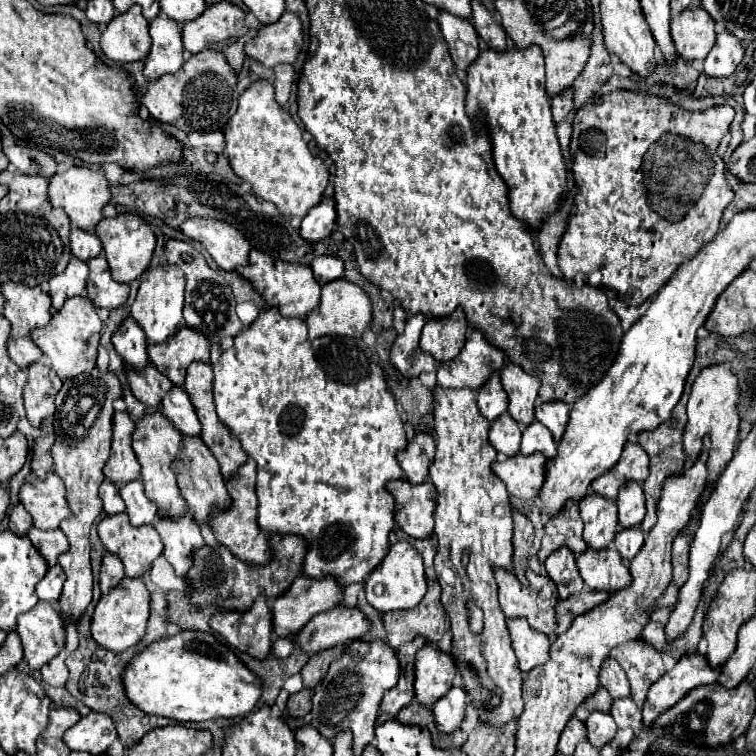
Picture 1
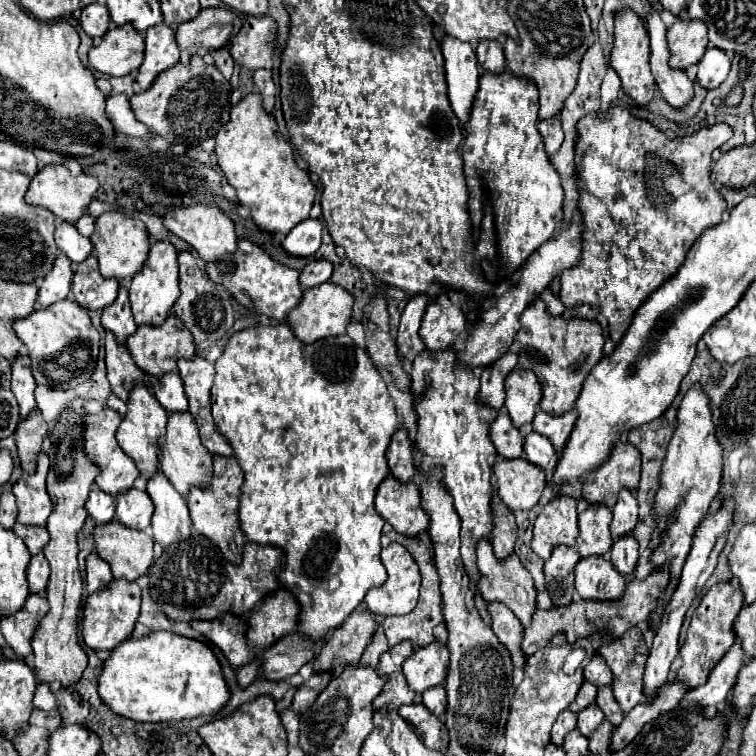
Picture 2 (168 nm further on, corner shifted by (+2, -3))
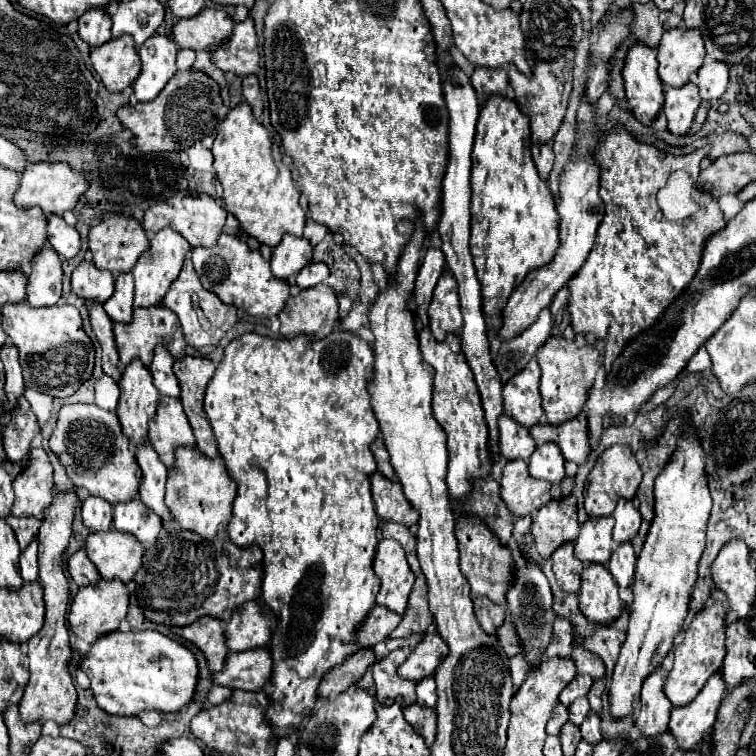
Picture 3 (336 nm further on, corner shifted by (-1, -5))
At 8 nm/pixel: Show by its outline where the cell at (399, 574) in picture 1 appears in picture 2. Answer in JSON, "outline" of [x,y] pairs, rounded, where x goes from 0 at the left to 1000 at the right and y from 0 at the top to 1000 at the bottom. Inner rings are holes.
{"outline":[[[519,717],[503,730],[503,741],[513,757],[513,767],[503,778],[492,778],[484,786],[487,807],[503,815],[529,815],[545,810],[545,804],[553,799],[553,778],[556,778],[556,757],[550,751],[550,743],[540,728],[534,728],[532,720]]]}

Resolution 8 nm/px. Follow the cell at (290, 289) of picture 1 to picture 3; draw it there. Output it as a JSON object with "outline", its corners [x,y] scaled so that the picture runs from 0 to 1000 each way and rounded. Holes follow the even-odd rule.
{"outline":[[[292,310],[287,325],[276,331],[255,328],[253,344],[266,368],[266,376],[274,384],[284,386],[298,402],[321,407],[329,418],[366,418],[382,394],[382,373],[364,368],[356,354],[356,347],[345,341],[343,331],[329,328],[327,320],[321,320],[313,312]]]}

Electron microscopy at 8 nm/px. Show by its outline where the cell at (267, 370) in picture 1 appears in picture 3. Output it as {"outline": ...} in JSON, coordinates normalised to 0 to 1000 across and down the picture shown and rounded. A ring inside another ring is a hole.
{"outline":[[[443,437],[438,442],[438,447],[427,447],[427,450],[411,447],[411,452],[403,444],[396,444],[390,450],[380,450],[380,447],[361,450],[353,444],[343,444],[343,442],[321,442],[321,444],[303,452],[303,458],[298,460],[295,476],[287,484],[287,492],[282,495],[282,500],[274,508],[271,545],[279,558],[282,571],[287,577],[290,601],[295,603],[306,632],[311,632],[316,640],[311,669],[308,669],[308,685],[303,693],[303,709],[306,709],[306,717],[311,717],[313,722],[332,722],[332,717],[345,722],[345,728],[351,733],[351,759],[348,759],[345,791],[372,820],[372,823],[366,823],[366,836],[361,839],[361,847],[356,852],[358,868],[361,868],[358,902],[364,907],[364,915],[356,921],[358,937],[353,942],[356,955],[361,955],[361,966],[369,976],[382,974],[388,963],[396,963],[401,944],[411,944],[417,926],[419,926],[419,907],[422,907],[427,892],[433,886],[438,886],[440,881],[446,881],[448,876],[454,876],[456,868],[475,860],[472,849],[467,844],[467,833],[480,823],[480,817],[485,815],[485,810],[496,799],[496,788],[501,783],[501,762],[496,762],[496,757],[493,757],[493,738],[496,738],[496,728],[501,720],[501,712],[499,712],[501,688],[499,688],[493,659],[491,659],[491,627],[499,624],[499,611],[496,611],[496,603],[488,593],[491,585],[501,574],[501,558],[499,558],[499,553],[491,542],[491,534],[488,534],[485,511],[493,500],[491,495],[493,495],[493,463],[485,458],[483,450],[478,450],[475,444],[470,444],[464,439]]]}

